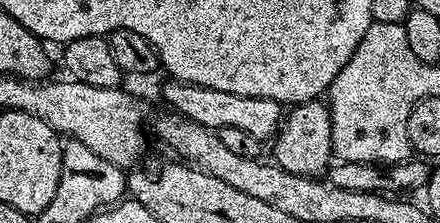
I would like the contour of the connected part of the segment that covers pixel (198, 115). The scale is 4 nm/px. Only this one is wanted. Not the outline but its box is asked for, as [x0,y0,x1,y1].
[162,78,284,141]

